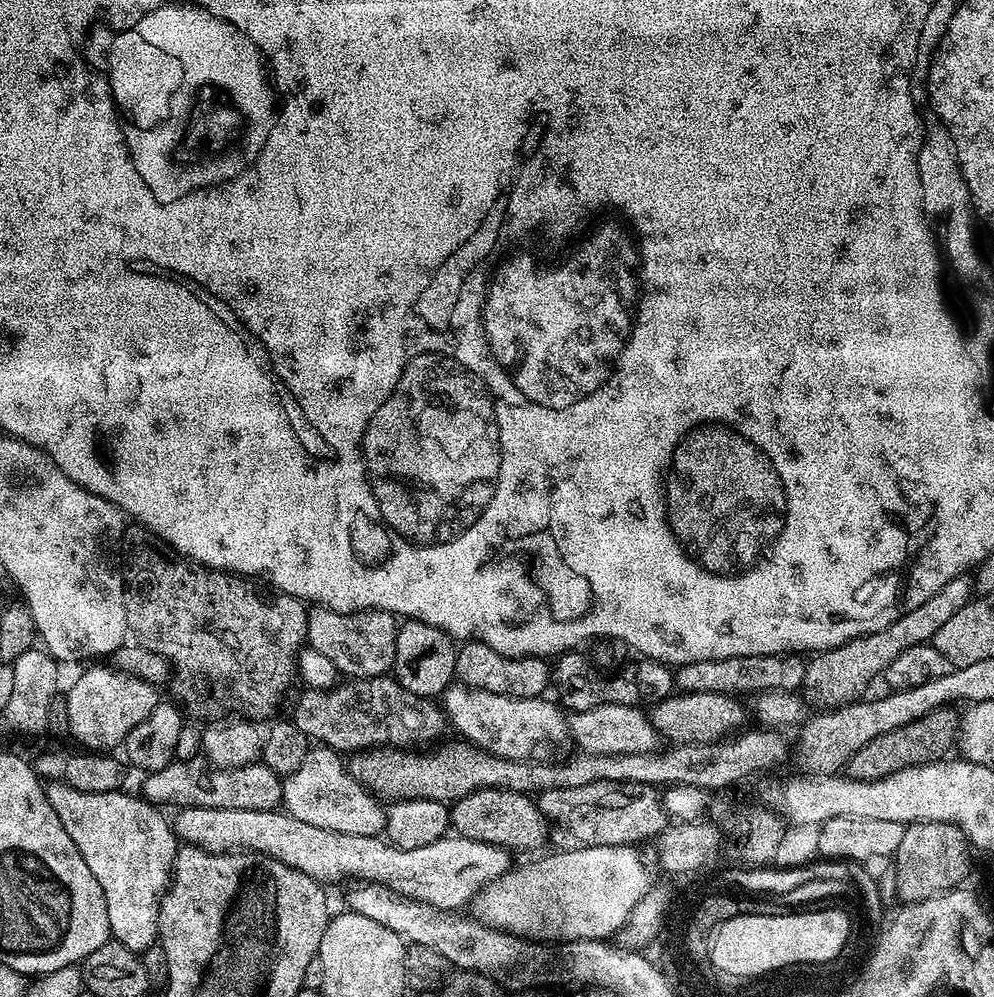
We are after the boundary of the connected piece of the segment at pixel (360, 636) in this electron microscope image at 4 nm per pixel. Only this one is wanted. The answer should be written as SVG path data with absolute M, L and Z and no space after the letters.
M323 606L315 611L310 620L307 647L330 658L337 673L361 680L371 676L387 676L392 672L398 627L397 617L393 613L381 608L367 608L365 612L335 612Z

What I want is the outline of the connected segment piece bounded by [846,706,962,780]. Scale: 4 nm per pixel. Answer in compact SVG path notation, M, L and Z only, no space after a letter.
M945 706L930 710L922 718L910 722L910 726L898 726L898 730L890 730L890 734L878 734L878 738L870 738L862 750L858 750L846 765L847 775L855 780L877 780L886 774L904 770L919 764L933 764L936 760L943 760L953 751L960 734L961 713L956 708Z

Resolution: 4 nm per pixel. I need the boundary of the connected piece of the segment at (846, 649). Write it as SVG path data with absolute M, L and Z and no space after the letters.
M965 574L946 582L934 598L922 602L914 610L902 614L898 622L894 622L886 630L878 630L874 634L866 634L854 638L837 648L831 648L828 652L813 655L807 661L808 669L804 679L807 691L812 691L824 706L843 706L854 704L865 695L864 692L877 679L883 677L884 671L902 654L902 650L910 650L910 646L918 646L931 641L934 634L962 610L974 598L974 580L971 575Z

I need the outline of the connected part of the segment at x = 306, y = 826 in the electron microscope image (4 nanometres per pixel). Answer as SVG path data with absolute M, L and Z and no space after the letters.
M180 808L177 811L175 820L171 821L172 831L176 833L177 841L183 842L185 845L193 846L195 848L205 848L207 852L231 852L233 850L243 850L246 852L265 852L270 858L274 858L278 862L282 862L286 866L290 866L294 870L298 870L302 874L306 874L310 878L321 882L327 882L327 880L348 880L347 882L367 882L370 884L381 884L386 886L390 890L394 890L398 894L402 894L406 898L411 900L417 900L418 902L426 902L427 904L433 904L439 908L451 908L453 910L463 909L463 904L468 904L477 899L481 893L488 888L489 885L500 880L501 877L505 877L509 874L513 857L510 855L509 849L499 848L493 844L487 844L486 842L474 842L470 838L465 836L457 836L455 834L445 834L438 842L430 842L430 846L418 846L418 850L402 850L401 848L395 848L393 844L389 844L387 839L380 836L363 836L362 834L338 834L334 830L322 830L322 826L310 826L310 822L298 822L298 818L288 815L283 810L222 810L221 808Z

